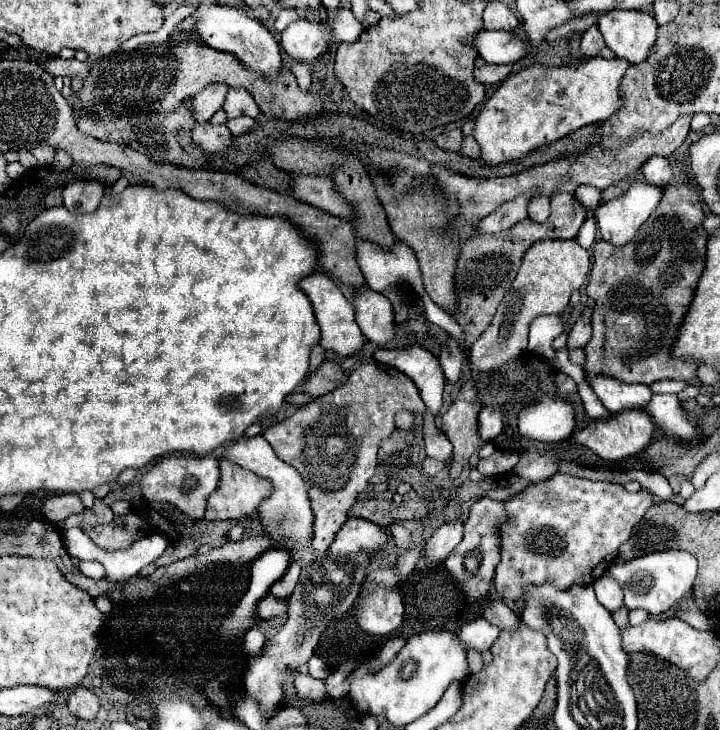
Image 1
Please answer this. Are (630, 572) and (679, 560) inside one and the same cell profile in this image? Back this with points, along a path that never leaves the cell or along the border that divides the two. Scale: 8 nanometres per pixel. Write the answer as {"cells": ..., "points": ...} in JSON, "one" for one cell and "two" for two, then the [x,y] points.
{"cells":"one","points":[[634,568]]}

